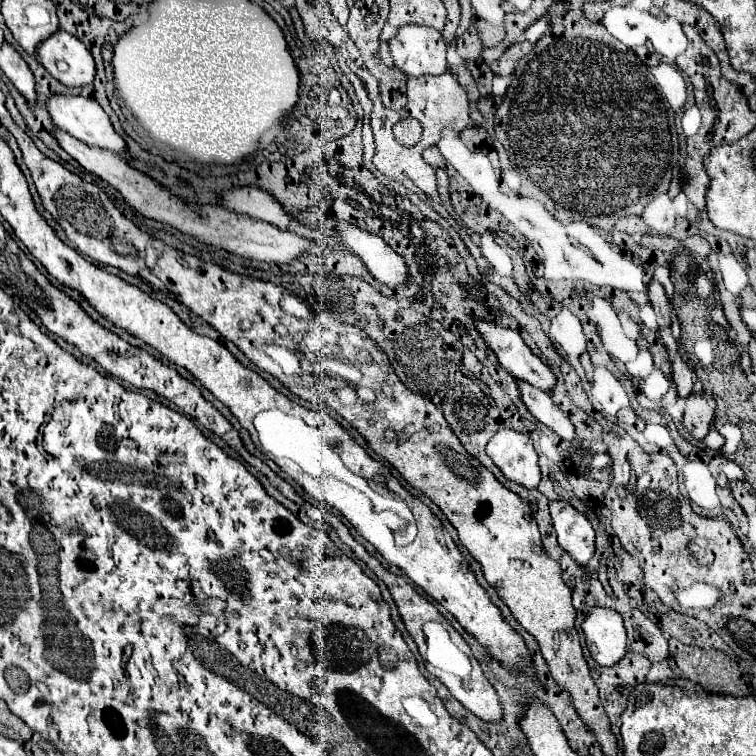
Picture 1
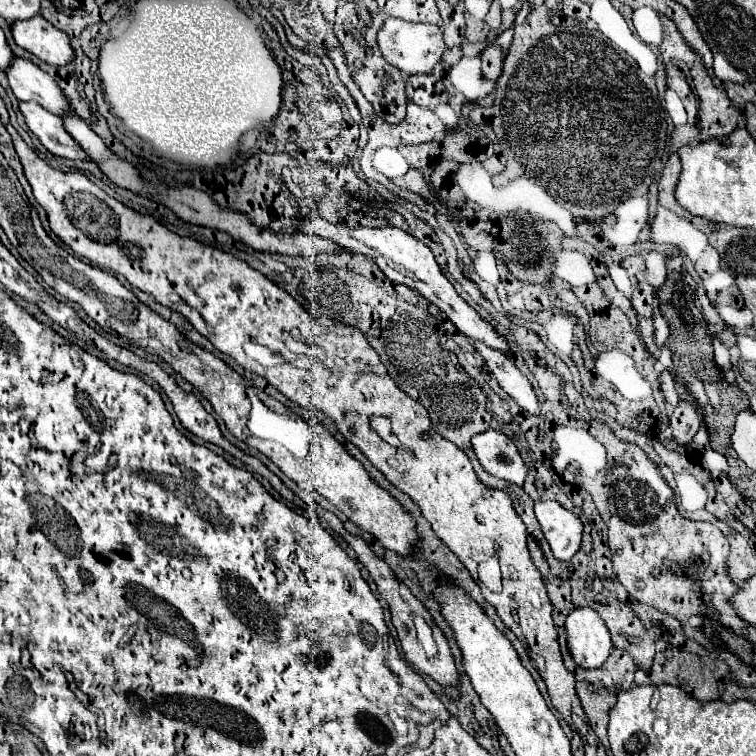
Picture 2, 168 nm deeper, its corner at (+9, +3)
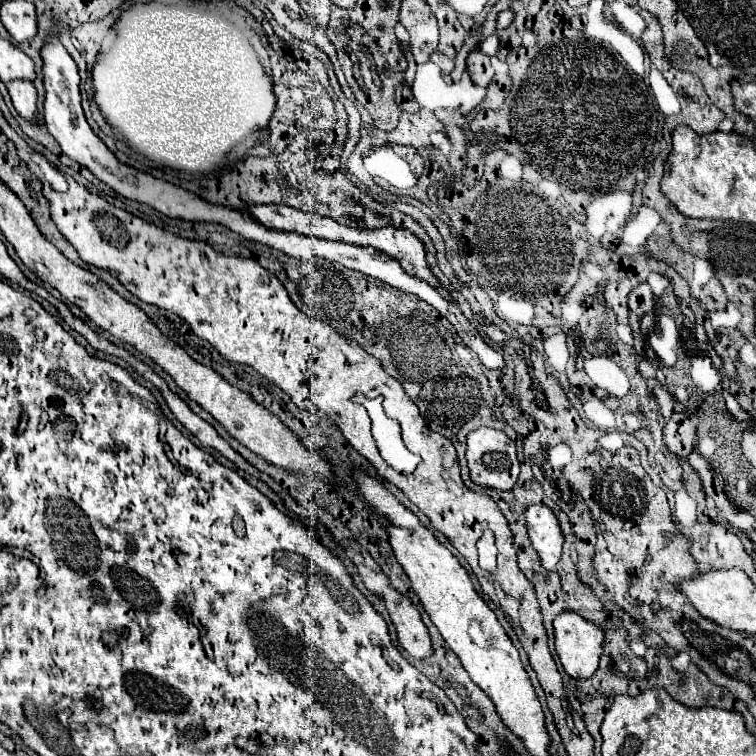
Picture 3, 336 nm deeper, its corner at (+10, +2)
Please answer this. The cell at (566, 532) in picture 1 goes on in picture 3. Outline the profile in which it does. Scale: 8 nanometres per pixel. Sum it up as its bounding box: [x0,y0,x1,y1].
[525,505,565,571]

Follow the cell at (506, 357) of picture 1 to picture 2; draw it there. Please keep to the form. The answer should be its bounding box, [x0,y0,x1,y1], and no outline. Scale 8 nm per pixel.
[302,216,510,356]

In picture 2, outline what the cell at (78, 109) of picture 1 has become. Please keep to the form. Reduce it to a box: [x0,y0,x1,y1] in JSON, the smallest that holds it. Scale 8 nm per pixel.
[6,58,70,116]

